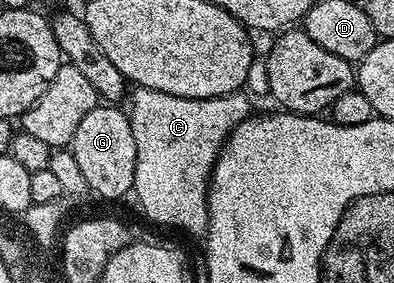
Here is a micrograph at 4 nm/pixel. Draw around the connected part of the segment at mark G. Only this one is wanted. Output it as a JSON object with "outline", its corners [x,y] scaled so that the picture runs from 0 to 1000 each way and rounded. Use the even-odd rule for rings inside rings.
{"outline":[[[246,367],[208,420],[208,438],[198,438],[198,466],[188,466],[178,519],[188,565],[198,565],[208,622],[218,622],[226,675],[254,700],[305,700],[312,686],[338,682],[345,590],[340,466],[335,428],[325,420],[322,399],[305,385],[294,367]]]}

